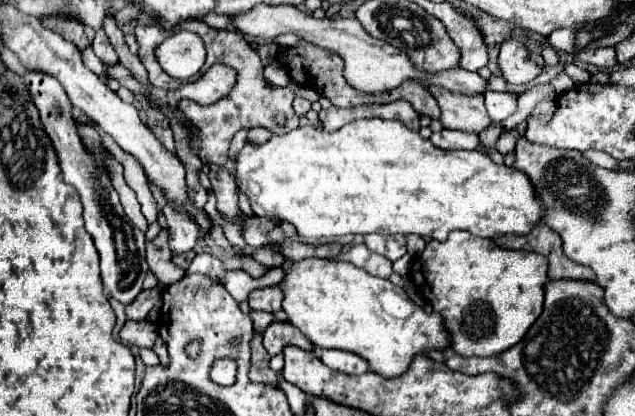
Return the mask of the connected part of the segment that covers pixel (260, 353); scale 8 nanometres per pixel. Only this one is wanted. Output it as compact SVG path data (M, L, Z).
M255 332L253 340L251 340L251 380L253 382L263 382L263 384L275 384L277 386L277 378L279 372L269 368L269 354L261 344L261 334Z

